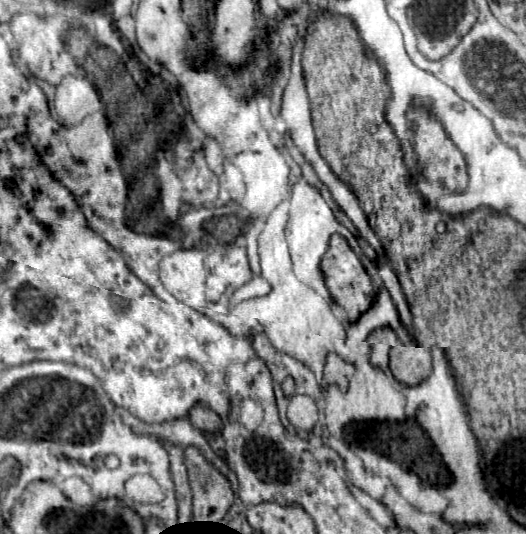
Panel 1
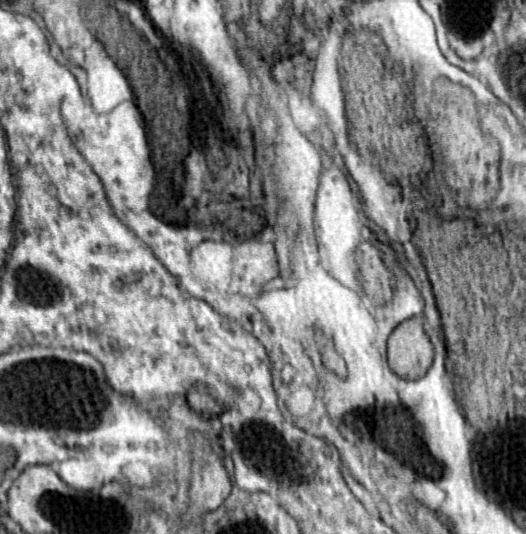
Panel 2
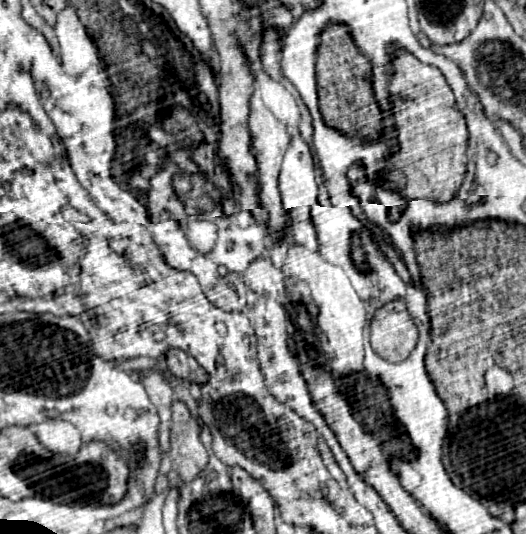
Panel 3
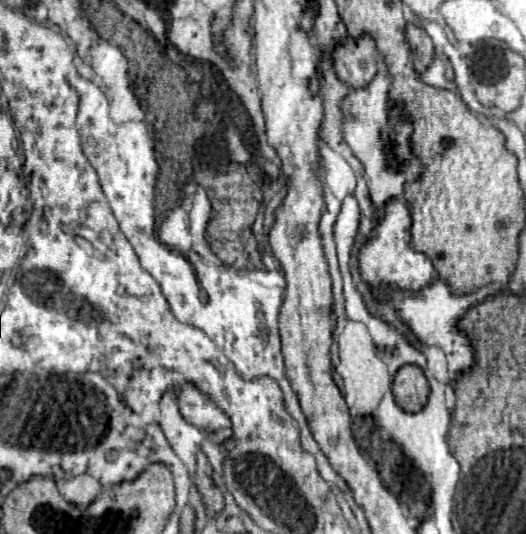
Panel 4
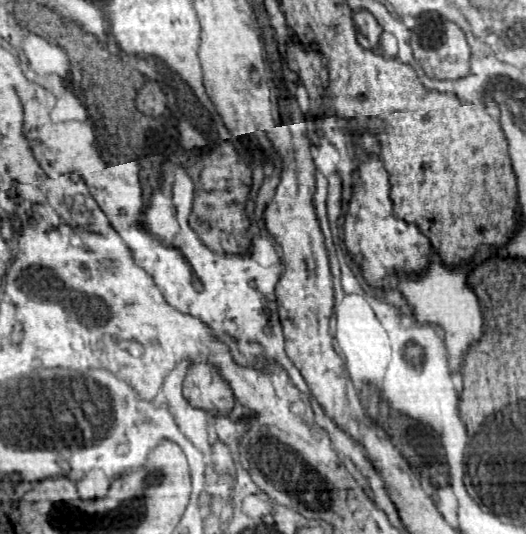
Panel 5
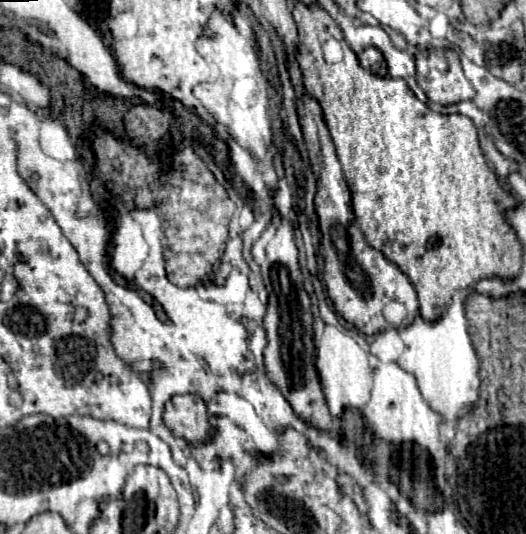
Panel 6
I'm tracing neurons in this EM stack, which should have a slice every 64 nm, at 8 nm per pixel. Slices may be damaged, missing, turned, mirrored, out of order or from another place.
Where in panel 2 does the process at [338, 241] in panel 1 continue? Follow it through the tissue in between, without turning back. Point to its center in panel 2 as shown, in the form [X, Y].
[377, 280]

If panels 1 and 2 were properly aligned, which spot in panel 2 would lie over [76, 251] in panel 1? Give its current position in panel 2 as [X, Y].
[105, 239]

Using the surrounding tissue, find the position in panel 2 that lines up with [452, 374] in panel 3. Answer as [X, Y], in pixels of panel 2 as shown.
[471, 390]

